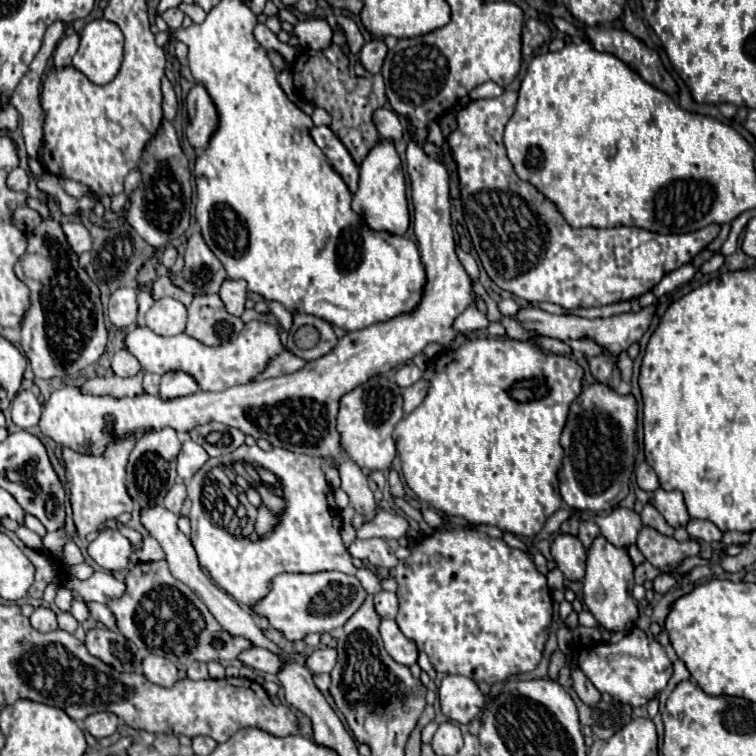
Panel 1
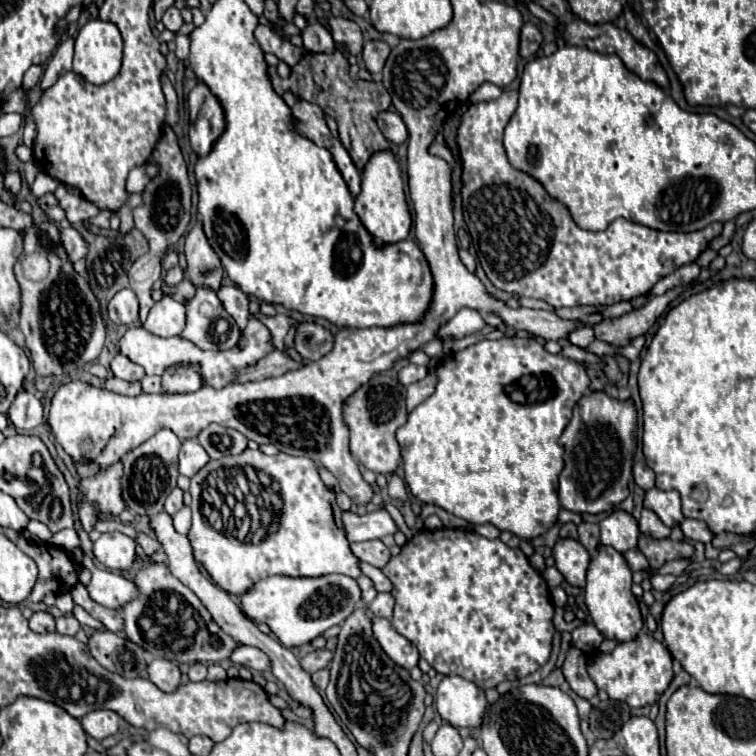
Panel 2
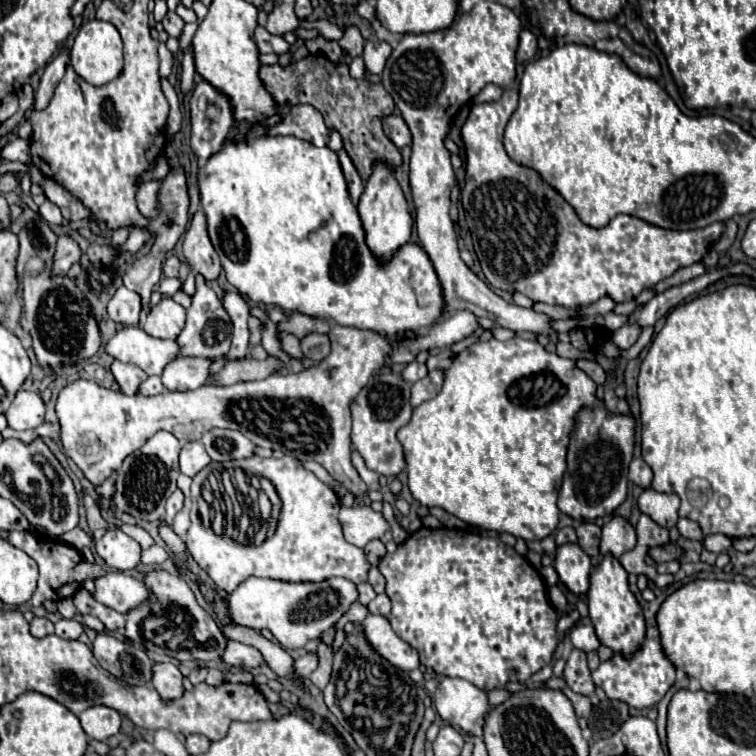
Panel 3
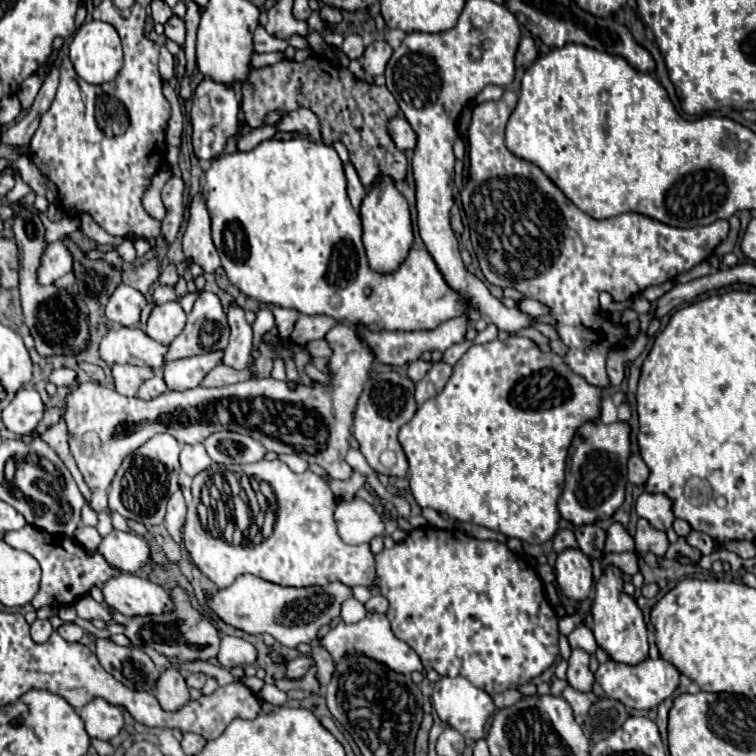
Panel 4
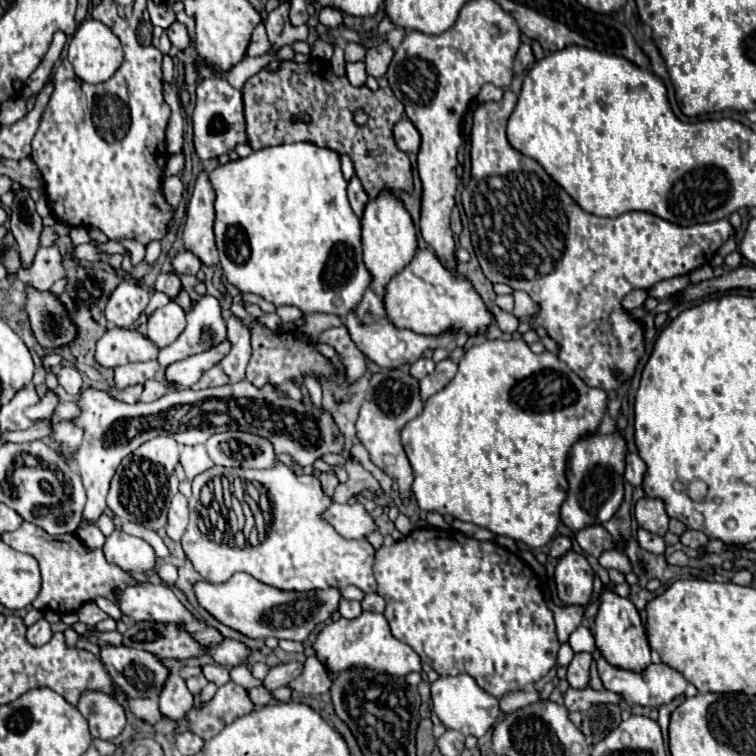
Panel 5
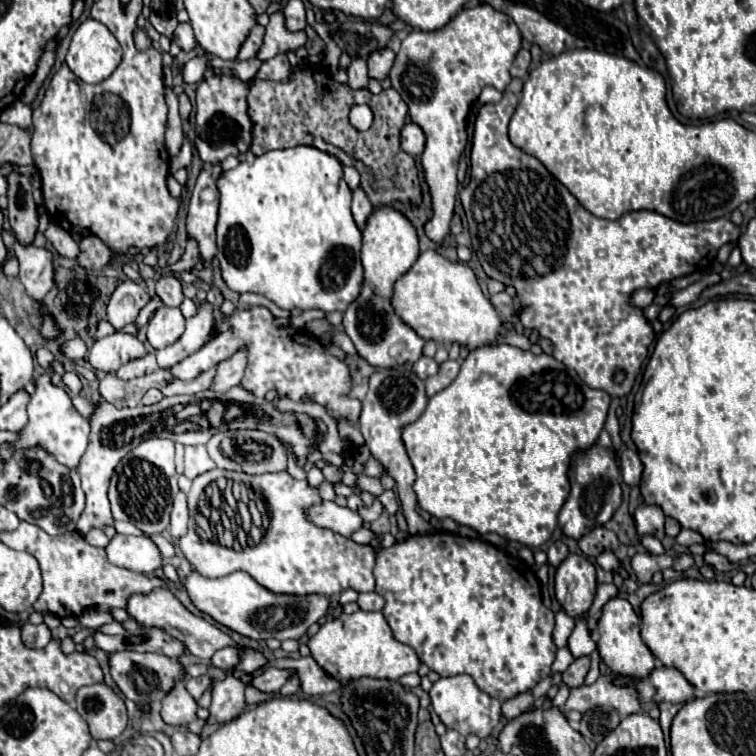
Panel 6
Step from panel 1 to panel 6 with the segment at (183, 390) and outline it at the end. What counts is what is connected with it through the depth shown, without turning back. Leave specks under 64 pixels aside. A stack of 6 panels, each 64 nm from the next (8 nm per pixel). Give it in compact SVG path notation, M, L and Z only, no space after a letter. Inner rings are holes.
M252 306L244 310L236 310L230 316L230 328L218 332L208 344L204 344L198 352L192 356L184 358L176 366L170 368L170 372L180 378L180 380L194 380L200 376L200 372L210 370L212 366L220 364L228 356L232 356L236 350L242 346L248 348L248 366L246 366L246 376L242 384L246 390L254 392L256 396L266 396L268 390L276 388L280 394L288 396L290 400L300 402L302 396L308 396L310 400L322 404L332 418L346 416L352 422L358 420L360 416L360 400L348 398L350 390L350 370L346 368L344 362L338 358L330 356L324 352L324 346L310 334L306 332L294 332L290 326L286 328L274 328L272 324L274 316L262 308L262 306Z

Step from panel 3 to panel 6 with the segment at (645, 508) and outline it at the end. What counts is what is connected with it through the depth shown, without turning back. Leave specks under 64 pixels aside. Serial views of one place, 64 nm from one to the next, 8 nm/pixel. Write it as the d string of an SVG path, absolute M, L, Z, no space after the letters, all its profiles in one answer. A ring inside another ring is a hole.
M640 504L634 512L634 522L636 522L636 530L638 536L644 534L652 534L656 538L664 538L664 512L660 506L652 504Z

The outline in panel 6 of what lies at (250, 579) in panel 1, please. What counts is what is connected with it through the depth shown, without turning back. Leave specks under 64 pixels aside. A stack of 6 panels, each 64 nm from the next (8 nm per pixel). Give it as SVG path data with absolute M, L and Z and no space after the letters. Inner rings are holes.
M210 470L194 478L192 490L188 492L190 507L190 524L188 532L178 540L184 556L192 564L196 572L206 578L222 578L228 576L230 570L246 570L258 584L276 592L276 594L340 594L346 588L354 588L356 592L372 592L374 590L374 548L370 544L358 544L350 538L344 538L328 528L320 528L312 524L306 516L306 508L320 504L322 498L318 488L312 488L308 480L296 480L288 472L266 472L260 476L248 476L244 472L226 472L226 470ZM216 476L228 476L234 482L250 482L252 486L262 490L262 496L268 504L270 526L266 536L256 546L246 546L242 550L220 546L218 542L204 542L196 534L194 506L198 504L200 492L216 480Z

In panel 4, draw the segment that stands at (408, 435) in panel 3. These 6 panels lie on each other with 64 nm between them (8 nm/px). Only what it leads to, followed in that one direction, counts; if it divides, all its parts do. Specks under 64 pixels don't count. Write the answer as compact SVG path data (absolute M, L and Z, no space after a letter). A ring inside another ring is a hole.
M510 336L506 342L500 340L492 340L486 344L476 344L470 346L466 350L466 354L454 364L452 368L452 376L446 382L444 390L426 400L422 406L418 406L414 418L404 424L398 432L398 442L402 444L410 470L408 470L408 478L410 478L410 490L416 498L416 502L420 504L420 508L434 508L438 512L446 512L450 518L460 520L460 522L472 522L484 528L490 528L494 532L502 532L508 538L520 538L524 542L530 544L544 544L546 540L550 540L560 524L560 512L558 512L558 498L562 494L564 488L564 472L566 472L566 456L568 456L568 446L576 434L576 430L588 422L588 420L596 420L600 416L600 388L588 384L584 380L584 376L572 372L568 368L568 364L564 362L564 358L560 358L554 352L542 352L530 338L522 338L522 336Z

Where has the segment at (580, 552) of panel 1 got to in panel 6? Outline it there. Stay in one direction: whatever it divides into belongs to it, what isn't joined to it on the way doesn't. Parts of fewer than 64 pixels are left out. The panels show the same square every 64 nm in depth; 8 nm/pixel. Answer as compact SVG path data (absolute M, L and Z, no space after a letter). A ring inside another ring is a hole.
M570 554L556 568L556 600L570 616L582 616L596 594L594 566L580 554Z

